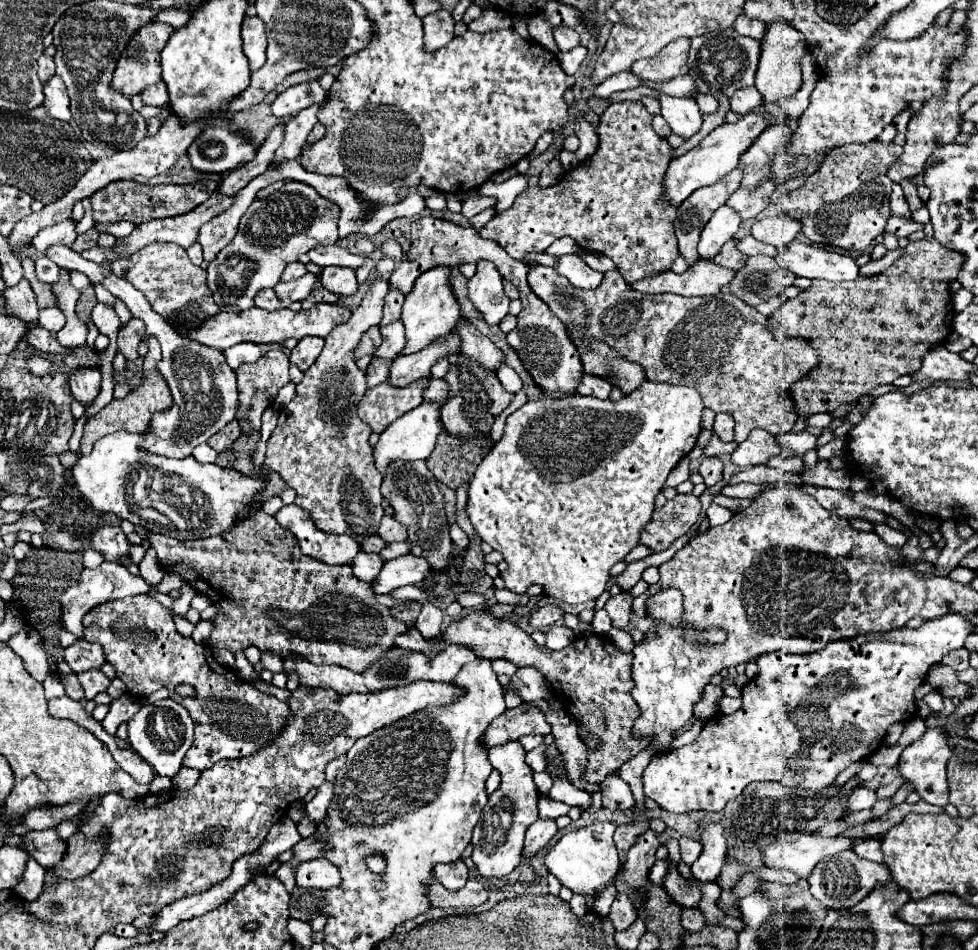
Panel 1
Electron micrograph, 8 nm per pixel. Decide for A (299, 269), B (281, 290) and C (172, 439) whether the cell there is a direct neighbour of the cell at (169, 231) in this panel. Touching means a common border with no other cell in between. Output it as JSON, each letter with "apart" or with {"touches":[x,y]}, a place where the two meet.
{"A":"apart","B":"apart","C":{"touches":[89,259]}}

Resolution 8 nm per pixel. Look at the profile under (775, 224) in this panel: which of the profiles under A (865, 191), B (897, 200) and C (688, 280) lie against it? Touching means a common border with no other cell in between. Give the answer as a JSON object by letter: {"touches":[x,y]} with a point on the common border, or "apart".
{"A":{"touches":[794,219]},"B":"apart","C":"apart"}

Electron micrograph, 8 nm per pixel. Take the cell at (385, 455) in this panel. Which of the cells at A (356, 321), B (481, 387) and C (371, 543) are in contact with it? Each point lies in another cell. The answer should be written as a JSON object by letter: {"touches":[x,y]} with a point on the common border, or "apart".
{"A":{"touches":[374,464]},"B":{"touches":[439,415]},"C":"apart"}

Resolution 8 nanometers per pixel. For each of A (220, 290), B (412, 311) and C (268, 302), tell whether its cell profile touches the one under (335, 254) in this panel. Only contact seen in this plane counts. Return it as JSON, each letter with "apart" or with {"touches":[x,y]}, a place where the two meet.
{"A":{"touches":[322,245]},"B":"apart","C":"apart"}

